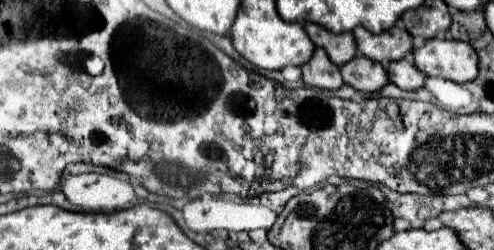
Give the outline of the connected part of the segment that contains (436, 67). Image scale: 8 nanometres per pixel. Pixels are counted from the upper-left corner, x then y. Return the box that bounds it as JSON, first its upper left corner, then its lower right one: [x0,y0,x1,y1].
[413,38,477,84]

